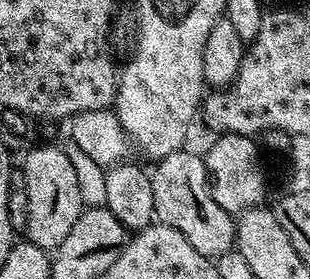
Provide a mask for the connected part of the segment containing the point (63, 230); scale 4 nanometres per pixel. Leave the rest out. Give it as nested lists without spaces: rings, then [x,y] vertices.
[[[36,147],[24,159],[22,170],[26,177],[26,197],[28,198],[28,212],[23,234],[27,242],[45,249],[55,249],[59,243],[66,241],[66,233],[74,229],[74,221],[78,221],[81,211],[85,210],[84,195],[80,192],[80,175],[72,164],[72,159],[64,151],[56,147]]]

